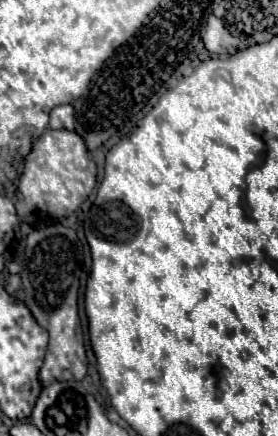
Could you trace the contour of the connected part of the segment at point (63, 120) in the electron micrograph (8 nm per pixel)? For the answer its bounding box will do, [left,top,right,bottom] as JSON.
[49,105,75,129]

